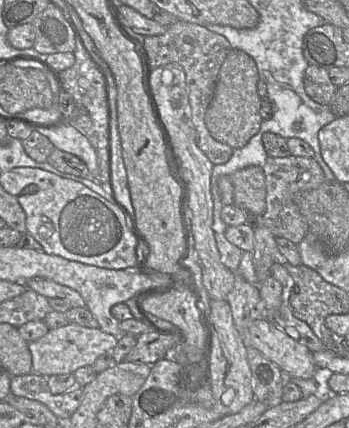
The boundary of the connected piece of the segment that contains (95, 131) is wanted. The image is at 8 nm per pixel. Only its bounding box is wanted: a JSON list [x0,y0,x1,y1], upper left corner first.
[59,37,112,194]

